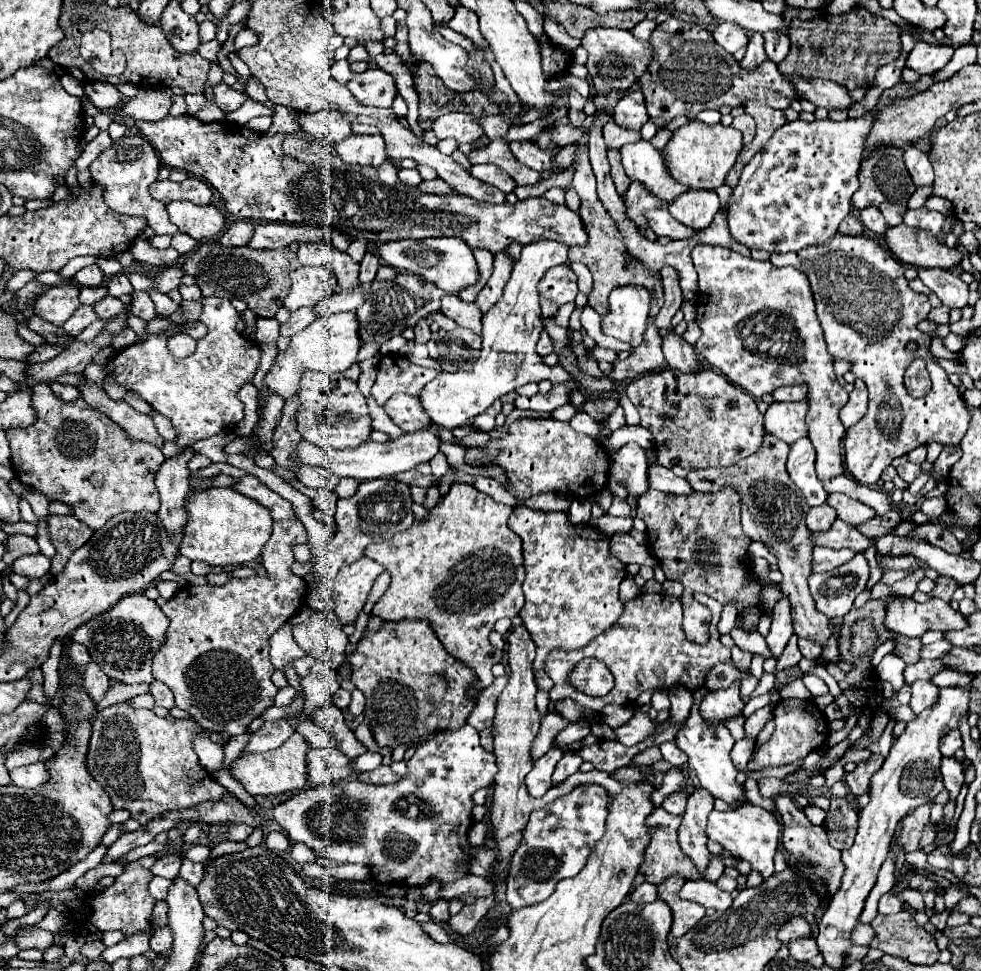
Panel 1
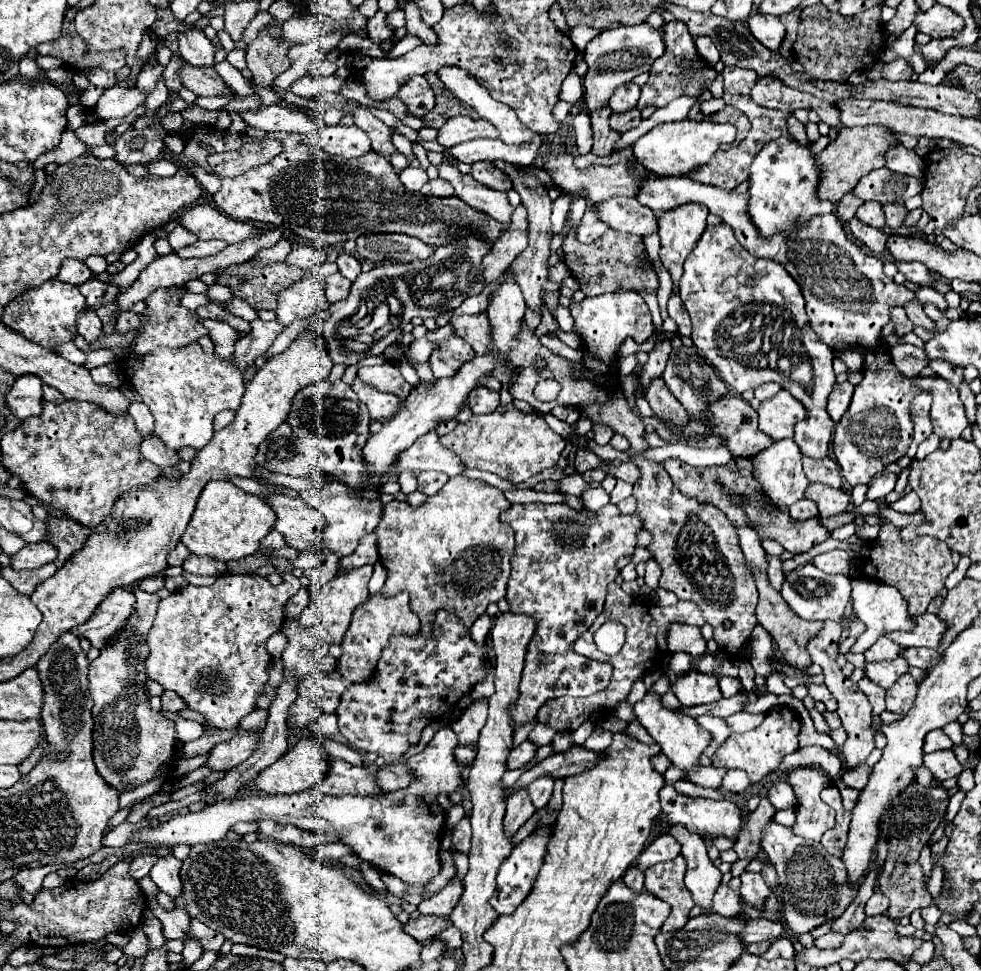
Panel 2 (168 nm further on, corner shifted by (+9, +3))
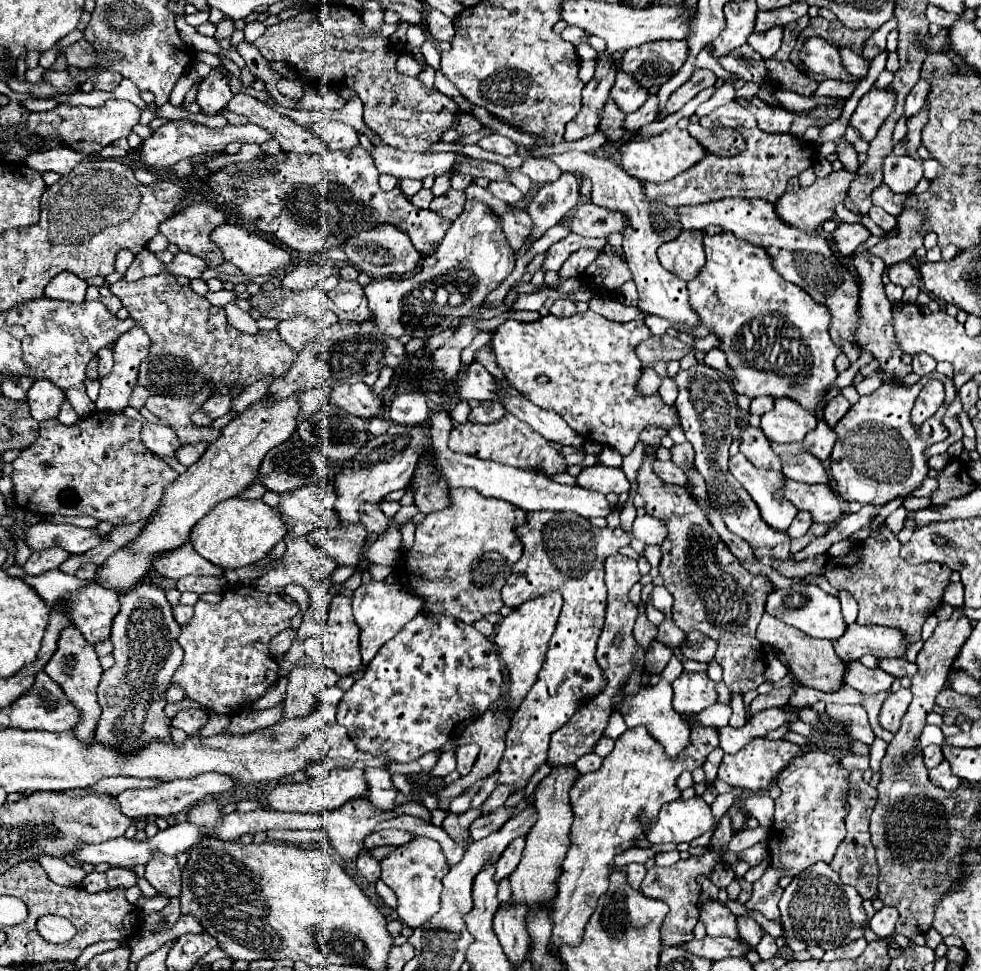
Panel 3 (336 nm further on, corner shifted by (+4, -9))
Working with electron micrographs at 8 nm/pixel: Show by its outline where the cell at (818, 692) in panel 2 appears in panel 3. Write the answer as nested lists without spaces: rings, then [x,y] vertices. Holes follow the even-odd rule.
[[[827,704],[827,716],[835,720],[851,738],[873,744],[873,730],[867,722],[867,712],[859,704]]]

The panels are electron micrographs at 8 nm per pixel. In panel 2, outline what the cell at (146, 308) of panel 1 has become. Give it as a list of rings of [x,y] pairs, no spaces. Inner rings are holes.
[[[122,312],[118,316],[118,322],[116,322],[116,330],[120,334],[126,334],[130,330],[136,330],[140,326],[140,316],[134,314],[134,312]]]

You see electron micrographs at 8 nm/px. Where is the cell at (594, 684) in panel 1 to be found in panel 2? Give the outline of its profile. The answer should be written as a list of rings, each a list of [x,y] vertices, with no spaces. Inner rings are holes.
[[[512,504],[500,514],[500,520],[510,524],[516,532],[516,550],[512,556],[512,574],[506,584],[506,598],[512,612],[526,612],[538,616],[536,634],[526,652],[526,666],[520,682],[520,696],[508,708],[514,730],[536,720],[542,704],[562,696],[592,696],[604,690],[612,678],[612,666],[608,662],[596,662],[570,650],[574,642],[592,626],[600,610],[604,608],[606,586],[618,576],[616,560],[628,556],[636,548],[636,534],[644,528],[638,512],[622,514],[616,504],[608,504],[600,510],[574,510],[568,504]]]

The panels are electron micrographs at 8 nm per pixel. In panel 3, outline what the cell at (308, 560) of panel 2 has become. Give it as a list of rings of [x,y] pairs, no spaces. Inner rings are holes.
[[[341,566],[341,568],[335,568],[333,574],[329,576],[333,584],[343,584],[347,578],[351,578],[355,574],[355,568],[347,568],[347,566]]]

